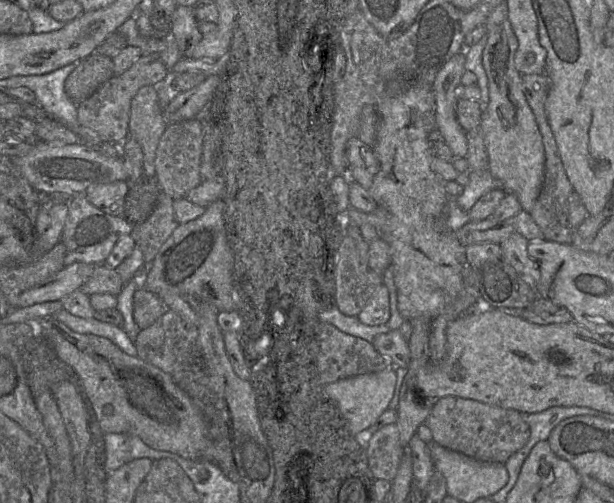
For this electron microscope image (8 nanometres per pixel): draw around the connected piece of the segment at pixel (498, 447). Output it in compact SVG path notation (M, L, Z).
M454 396L435 400L425 424L431 430L434 443L483 462L504 464L530 437L530 428L522 413Z

